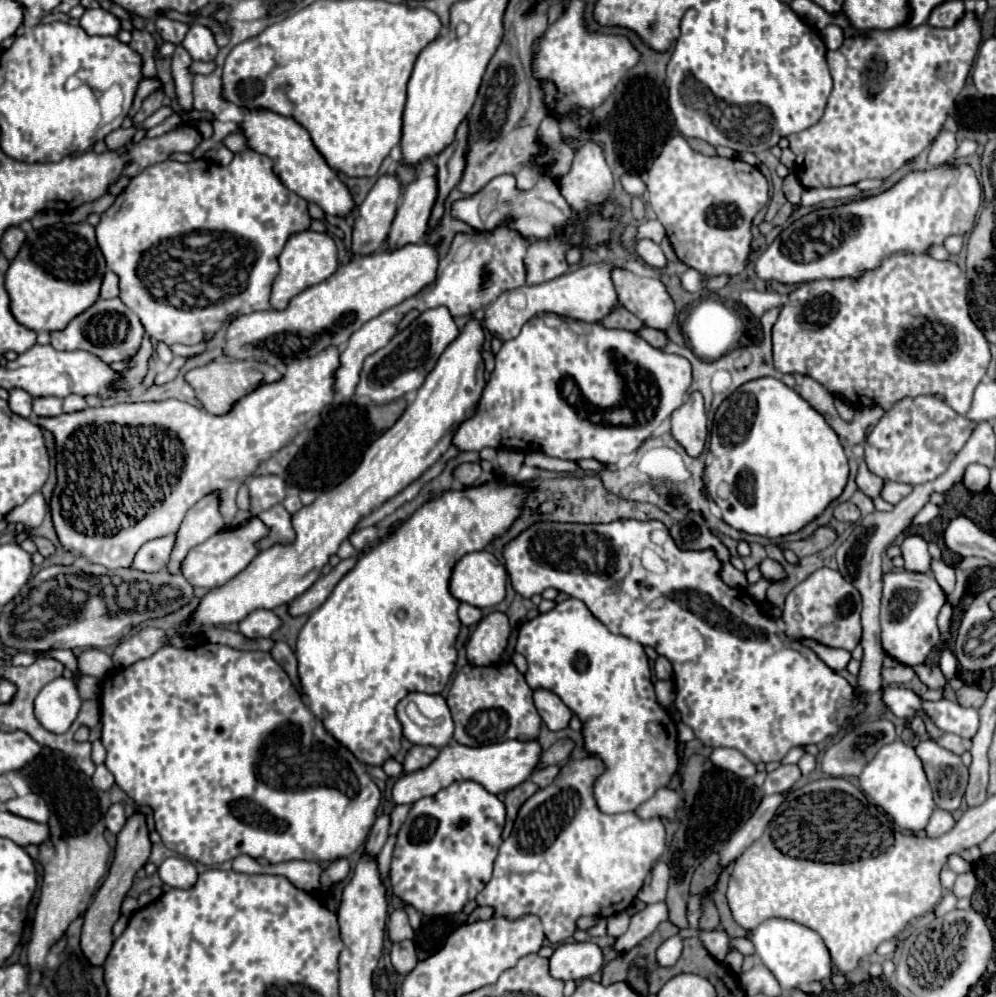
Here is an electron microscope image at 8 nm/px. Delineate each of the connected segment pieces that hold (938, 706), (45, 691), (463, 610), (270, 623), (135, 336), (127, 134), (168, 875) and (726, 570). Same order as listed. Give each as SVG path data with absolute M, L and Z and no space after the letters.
M942 698L938 702L928 702L928 716L940 730L958 734L960 738L966 740L974 738L980 724L976 708L964 708L948 698Z
M60 676L50 682L39 692L34 704L38 722L56 734L68 732L72 722L78 716L82 698L72 684L72 680Z
M460 604L458 616L460 616L460 622L462 622L464 626L472 626L472 624L478 624L478 622L480 622L482 610L476 608L476 606L470 606L470 604Z
M256 610L256 612L250 612L240 622L238 632L244 634L246 638L262 638L262 636L270 636L278 626L280 626L280 620L272 610Z
M96 300L92 308L84 310L80 316L76 316L68 328L60 332L50 332L50 344L56 350L72 352L72 350L86 350L104 360L106 364L110 362L120 362L136 354L140 348L140 342L144 338L144 326L140 324L140 318L120 300Z
M118 128L118 130L114 130L114 132L110 132L108 136L106 136L106 146L108 146L108 150L120 150L120 148L124 148L126 144L130 144L132 142L132 136L134 136L134 128Z
M172 856L158 866L158 876L164 884L172 888L190 888L196 882L198 872L190 860Z
M722 564L722 572L720 572L720 576L722 576L722 580L728 584L728 586L734 586L734 588L746 588L748 586L748 582L746 582L746 576L740 572L740 570L736 570L732 564Z

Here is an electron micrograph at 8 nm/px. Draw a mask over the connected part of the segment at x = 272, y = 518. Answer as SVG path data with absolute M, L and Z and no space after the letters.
M276 504L270 510L258 514L258 518L266 526L270 526L270 536L260 542L260 548L268 548L274 542L290 542L294 538L294 530L292 530L292 524L290 524L290 514L286 512L286 508L282 504Z

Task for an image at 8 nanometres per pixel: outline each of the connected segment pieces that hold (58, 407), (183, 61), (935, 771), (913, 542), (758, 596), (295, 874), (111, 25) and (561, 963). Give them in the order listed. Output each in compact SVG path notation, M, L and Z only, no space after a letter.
M36 398L34 400L34 414L40 418L52 418L62 414L62 400L60 398Z
M178 46L178 50L172 54L172 78L174 78L174 86L176 86L178 106L184 112L194 110L194 106L192 106L192 78L194 78L194 74L190 72L190 66L192 66L192 58L188 56L186 50L182 50L182 46Z
M932 740L920 742L916 746L916 754L924 764L936 806L948 812L958 810L968 784L968 768L962 764L960 756L940 748Z
M906 536L902 540L902 558L906 562L906 570L910 572L928 572L930 570L930 554L926 540L922 536Z
M762 578L760 582L748 586L748 594L750 594L756 602L760 602L760 600L766 598L766 590L768 590L768 586L770 586L770 580L764 580L764 578Z
M292 860L292 862L282 862L282 864L270 864L266 866L268 870L274 870L274 874L286 876L294 886L314 892L320 888L320 864L318 862L302 862L302 860Z
M96 8L96 10L86 10L84 16L80 18L80 26L88 32L88 34L96 34L96 36L116 36L120 32L120 20L104 10L104 8Z
M594 942L560 944L550 960L550 976L558 980L582 980L596 974L602 966L602 950Z

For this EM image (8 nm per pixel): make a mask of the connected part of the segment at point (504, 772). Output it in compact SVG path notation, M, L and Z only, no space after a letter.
M450 740L450 744L440 748L436 760L432 760L432 764L428 764L428 768L420 768L420 772L402 774L392 788L392 798L396 804L412 804L424 796L436 794L438 790L442 790L458 780L474 780L474 782L482 784L486 790L490 790L492 794L500 794L508 788L522 784L534 772L540 752L542 752L542 748L536 740L534 742L506 740L500 744L488 744L488 746L480 746L480 748L468 748L468 746L462 746L454 740Z

